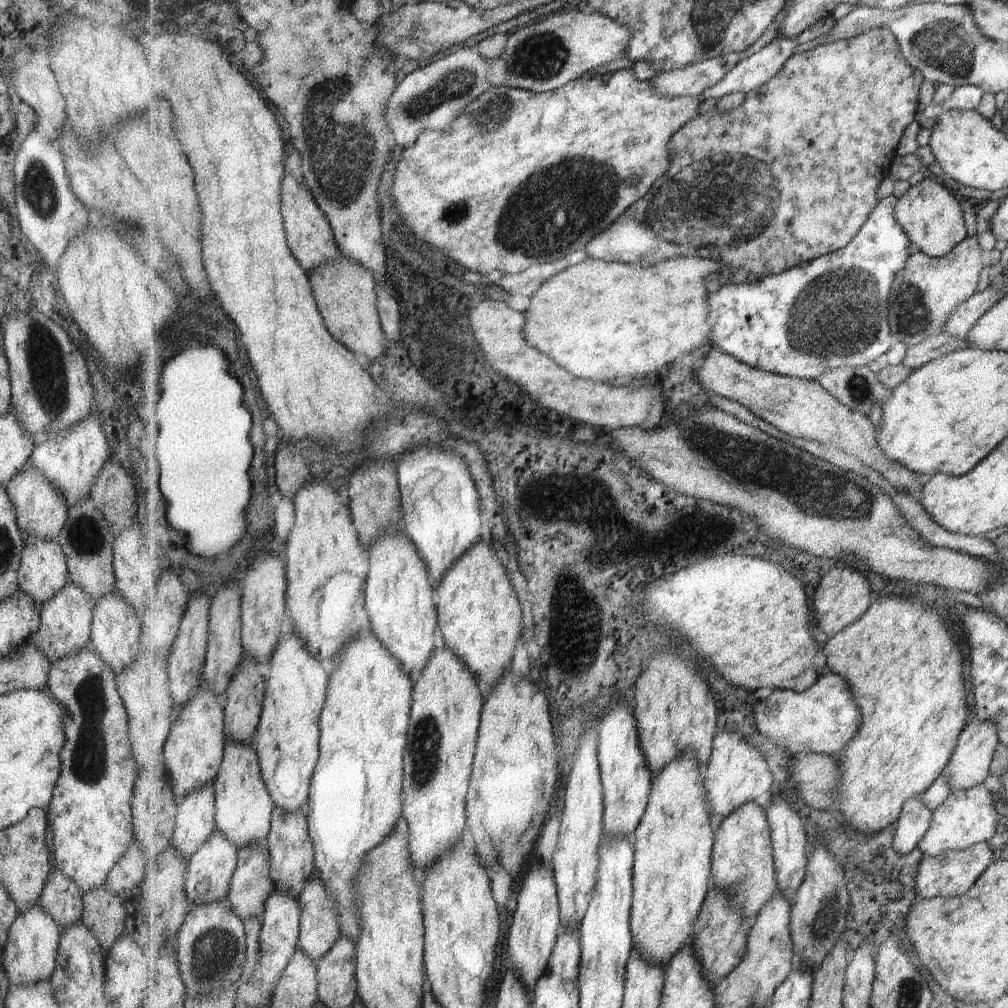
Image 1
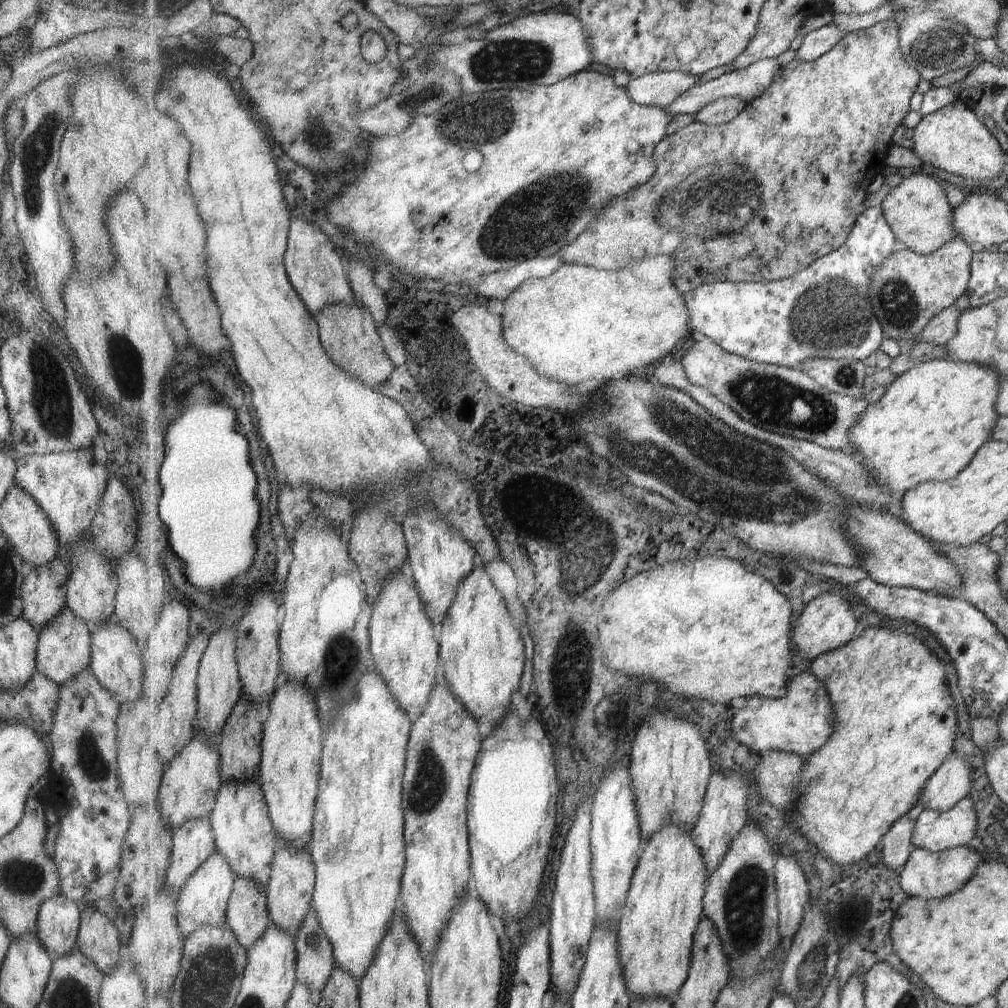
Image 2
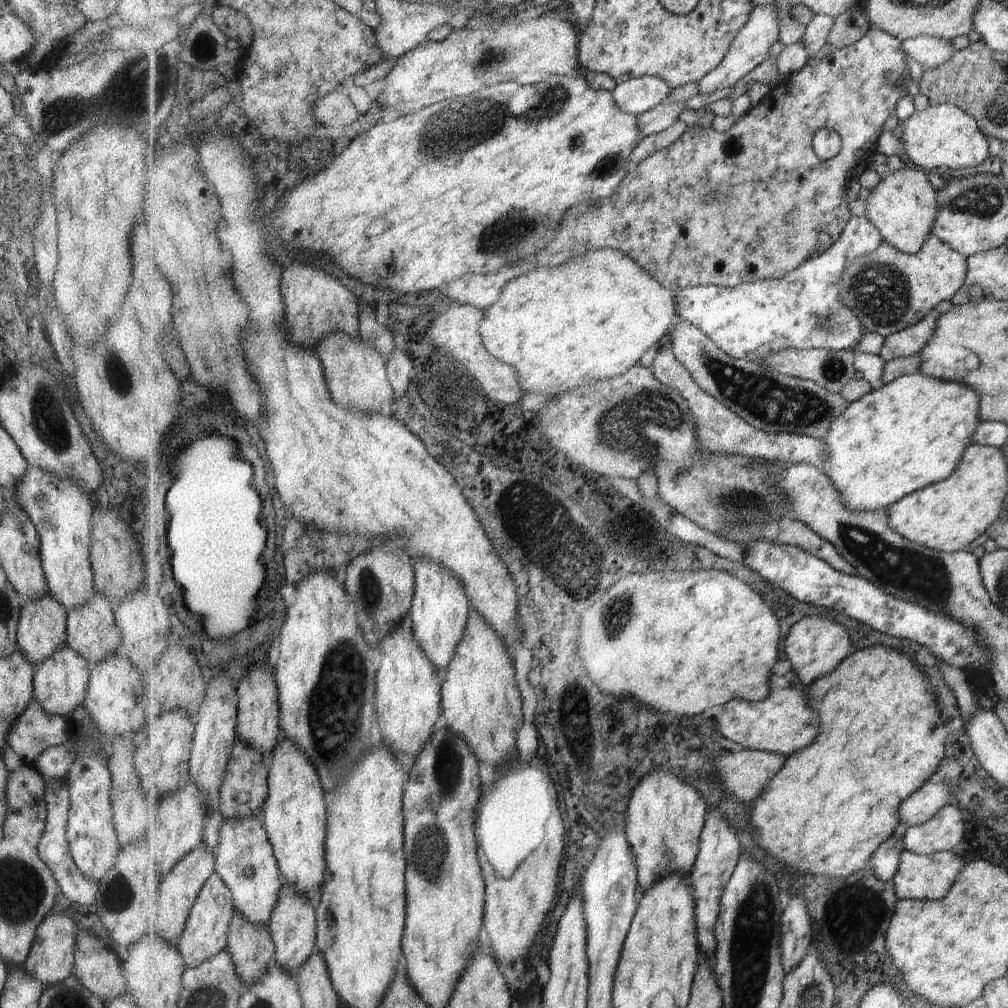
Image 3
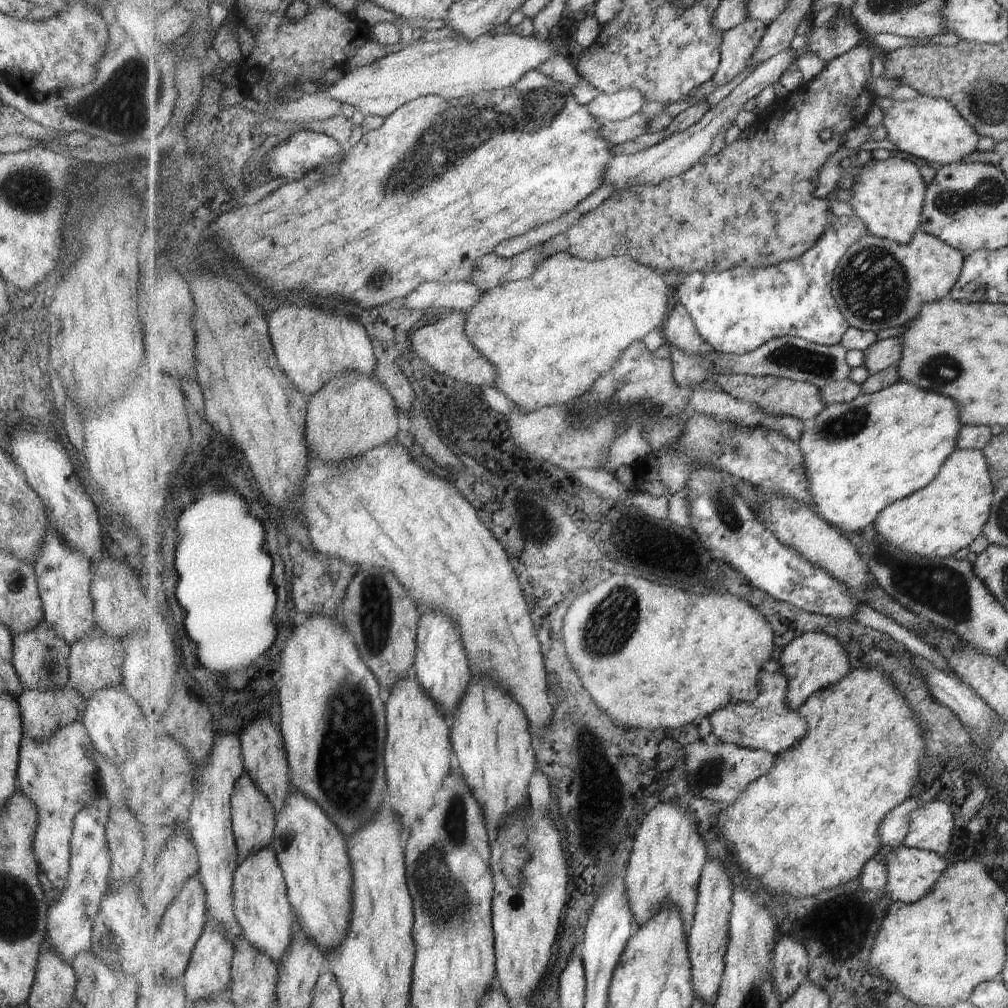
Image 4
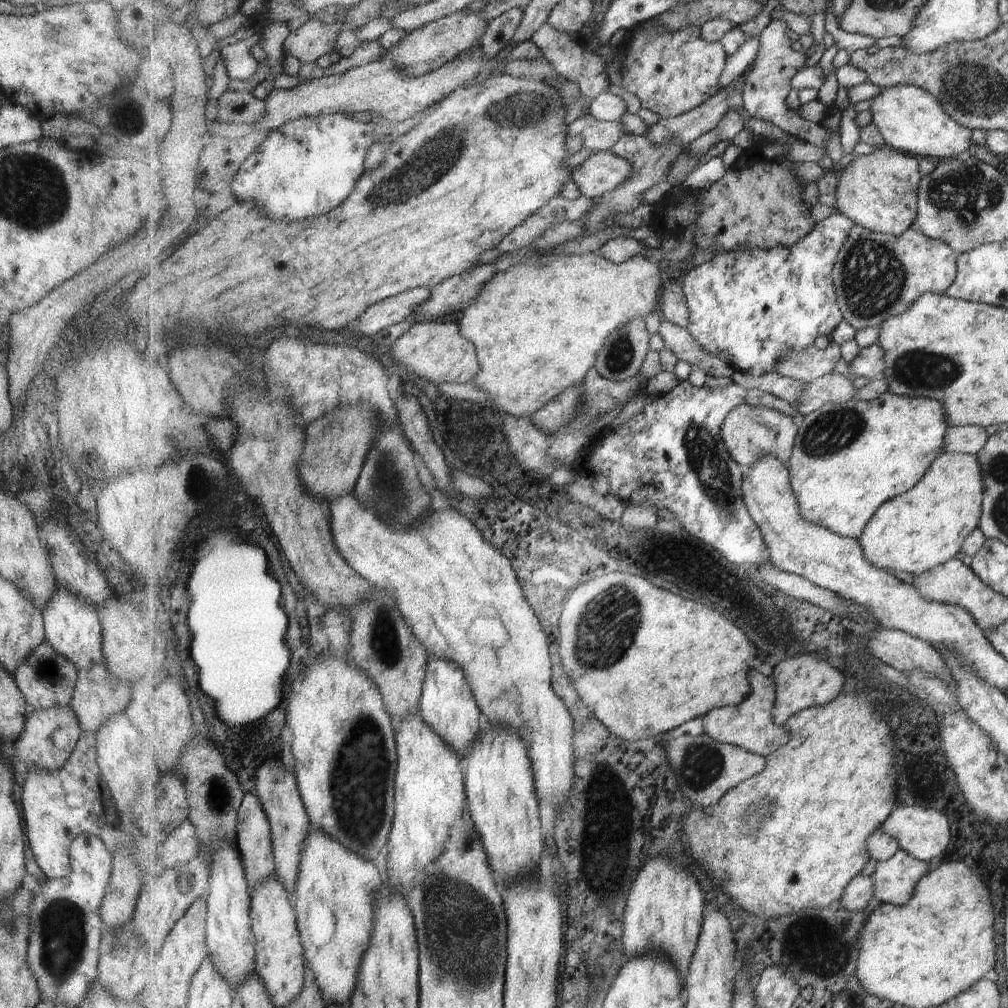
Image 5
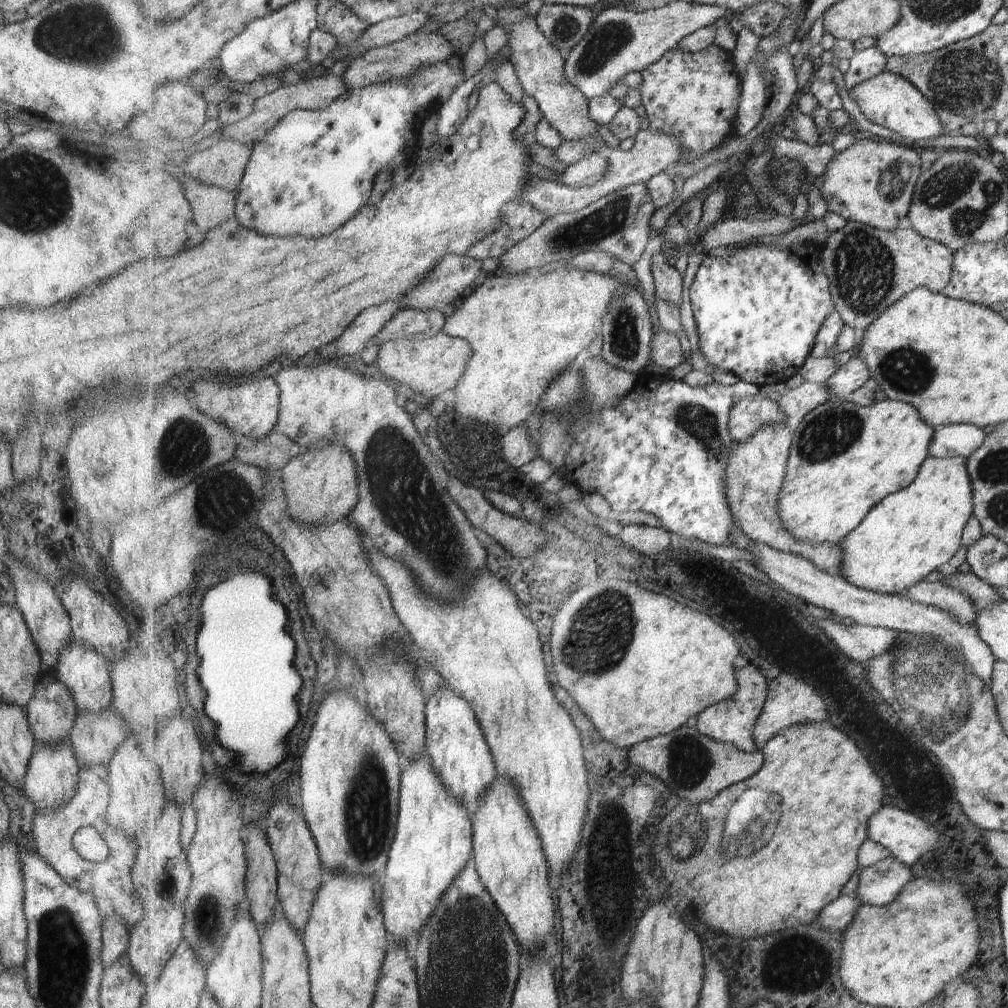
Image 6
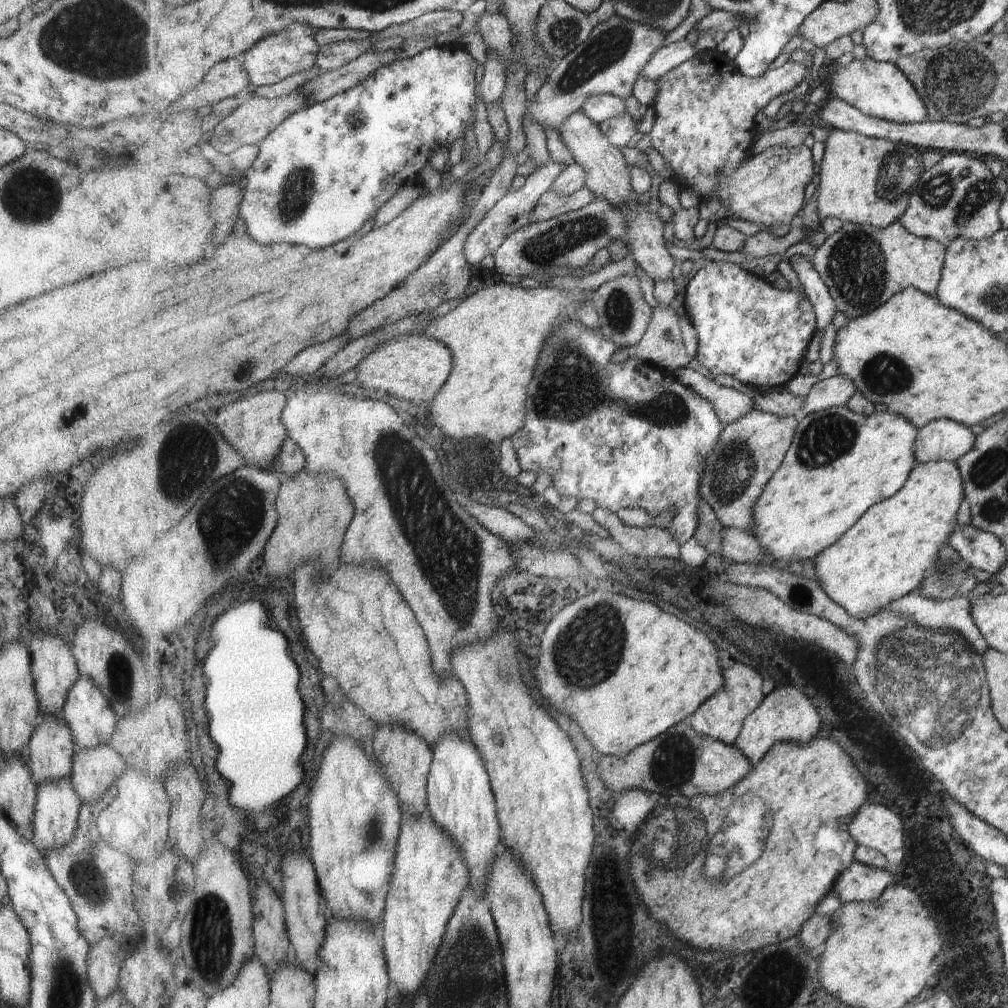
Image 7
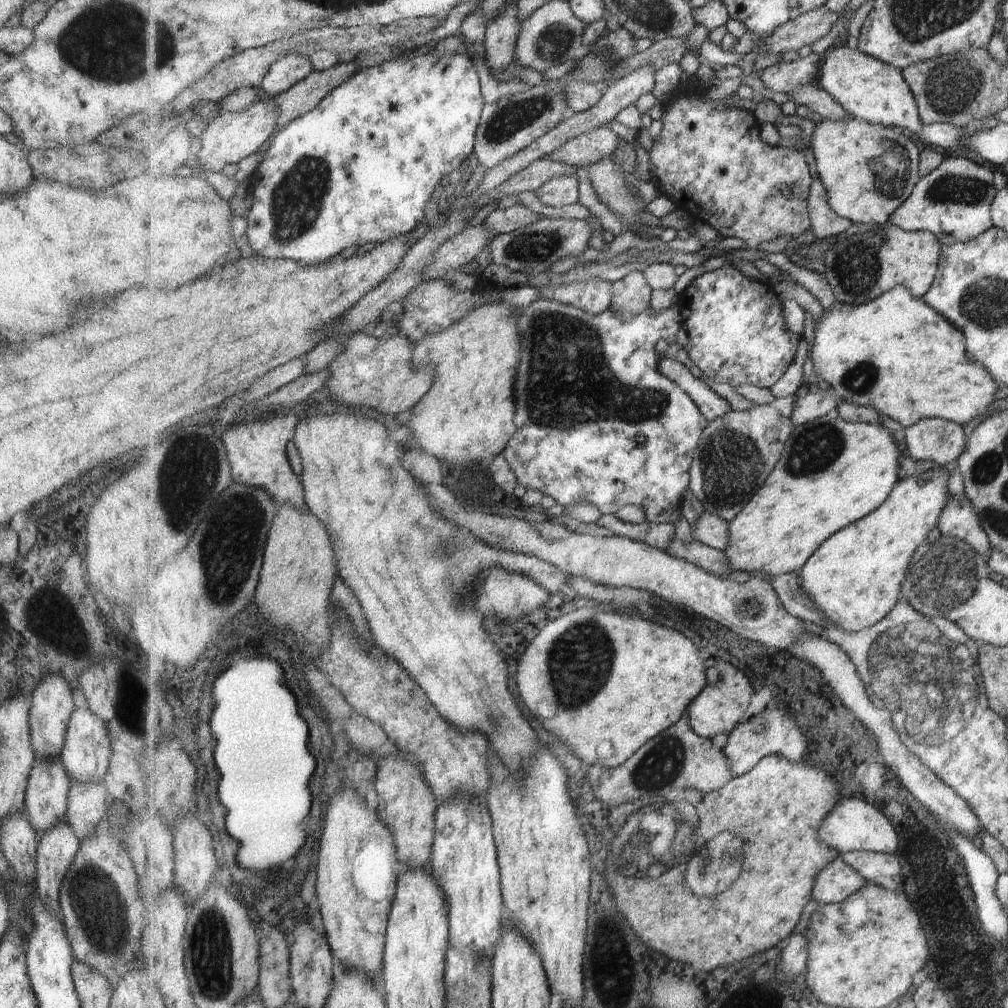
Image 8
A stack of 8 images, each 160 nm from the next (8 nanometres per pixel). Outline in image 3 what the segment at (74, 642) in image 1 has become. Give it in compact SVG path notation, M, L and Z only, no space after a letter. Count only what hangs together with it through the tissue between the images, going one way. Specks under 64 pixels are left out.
M65 644L34 666L32 698L47 714L65 718L84 701L89 671L89 662Z

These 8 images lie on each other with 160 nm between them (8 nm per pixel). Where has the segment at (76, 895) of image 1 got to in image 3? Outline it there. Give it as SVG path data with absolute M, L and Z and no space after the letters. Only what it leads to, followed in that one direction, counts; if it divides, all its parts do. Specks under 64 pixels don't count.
M63 911L50 916L45 915L36 928L35 937L33 937L31 948L23 961L22 968L34 979L36 978L42 984L43 989L48 984L59 983L72 972L76 931L75 925Z

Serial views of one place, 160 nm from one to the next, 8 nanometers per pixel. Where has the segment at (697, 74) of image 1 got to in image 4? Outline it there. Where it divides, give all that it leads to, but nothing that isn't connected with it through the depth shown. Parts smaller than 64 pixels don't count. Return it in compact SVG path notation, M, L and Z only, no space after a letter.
M625 89L613 94L600 93L587 105L599 120L622 121L639 113L647 102L640 90Z

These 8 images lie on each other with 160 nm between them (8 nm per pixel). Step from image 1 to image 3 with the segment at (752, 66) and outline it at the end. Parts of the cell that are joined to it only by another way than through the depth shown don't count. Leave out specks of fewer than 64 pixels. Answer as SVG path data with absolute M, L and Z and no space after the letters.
M663 101L655 108L636 115L643 136L651 136L651 134L671 128L677 122L677 118L679 118L683 109L685 109L685 101L676 103Z

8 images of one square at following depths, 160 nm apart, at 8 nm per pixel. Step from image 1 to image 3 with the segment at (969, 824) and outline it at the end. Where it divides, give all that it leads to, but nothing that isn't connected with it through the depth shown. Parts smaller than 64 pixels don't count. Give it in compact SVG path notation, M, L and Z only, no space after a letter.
M951 804L939 807L937 814L922 825L908 827L903 838L903 848L920 855L949 851L963 836L963 820Z

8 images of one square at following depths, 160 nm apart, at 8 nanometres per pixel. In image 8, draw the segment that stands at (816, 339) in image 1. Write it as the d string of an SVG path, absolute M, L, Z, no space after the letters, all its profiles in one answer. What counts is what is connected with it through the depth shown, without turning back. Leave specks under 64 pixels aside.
M726 264L717 270L697 276L680 294L679 301L684 328L690 338L690 344L687 346L689 357L697 364L704 377L729 384L733 389L743 384L751 384L770 390L781 381L789 366L796 361L802 336L786 329L783 300L767 282L751 280L743 276L737 268Z

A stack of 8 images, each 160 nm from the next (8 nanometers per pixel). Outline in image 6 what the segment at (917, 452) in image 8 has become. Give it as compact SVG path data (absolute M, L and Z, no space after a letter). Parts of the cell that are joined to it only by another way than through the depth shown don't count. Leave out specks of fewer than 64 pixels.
M951 423L935 428L935 437L929 447L929 457L938 459L968 456L981 446L985 435L973 425Z

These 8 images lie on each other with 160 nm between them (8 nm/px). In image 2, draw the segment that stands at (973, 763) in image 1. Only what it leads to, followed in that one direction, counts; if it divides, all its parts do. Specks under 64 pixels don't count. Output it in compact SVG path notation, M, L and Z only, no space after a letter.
M949 753L937 772L928 780L919 803L931 811L949 810L970 791L970 776L966 762Z

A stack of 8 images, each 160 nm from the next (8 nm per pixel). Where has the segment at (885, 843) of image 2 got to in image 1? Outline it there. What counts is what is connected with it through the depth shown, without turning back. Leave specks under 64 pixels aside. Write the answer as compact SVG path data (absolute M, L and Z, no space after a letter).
M921 796L909 799L896 822L894 836L895 852L910 855L919 850L920 842L932 828L933 811L920 800Z

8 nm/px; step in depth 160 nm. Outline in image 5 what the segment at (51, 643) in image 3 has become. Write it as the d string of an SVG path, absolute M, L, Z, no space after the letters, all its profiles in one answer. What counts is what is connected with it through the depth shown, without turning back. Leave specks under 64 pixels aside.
M45 640L38 644L14 670L12 678L23 695L29 710L62 707L71 700L76 683L76 668L64 656L57 654Z

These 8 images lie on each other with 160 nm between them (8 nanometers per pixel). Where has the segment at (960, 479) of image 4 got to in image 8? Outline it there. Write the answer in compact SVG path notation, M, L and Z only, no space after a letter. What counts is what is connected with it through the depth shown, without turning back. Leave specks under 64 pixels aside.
M935 465L916 477L906 477L893 488L889 500L866 518L847 526L817 550L801 570L801 582L811 598L821 606L821 614L829 616L829 622L841 626L841 630L859 632L884 620L901 598L901 588L909 574L909 566L917 550L929 540L929 534L937 529L940 514L949 500L947 479L952 467Z

